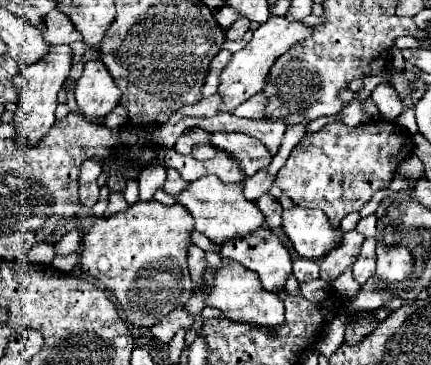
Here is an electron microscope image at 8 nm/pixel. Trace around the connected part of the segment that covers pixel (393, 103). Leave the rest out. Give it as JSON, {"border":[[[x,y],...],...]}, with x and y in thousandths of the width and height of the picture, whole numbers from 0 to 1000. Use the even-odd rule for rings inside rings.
{"border":[[[877,230],[863,252],[863,279],[896,329],[919,329],[933,307],[933,274],[905,230]]]}

